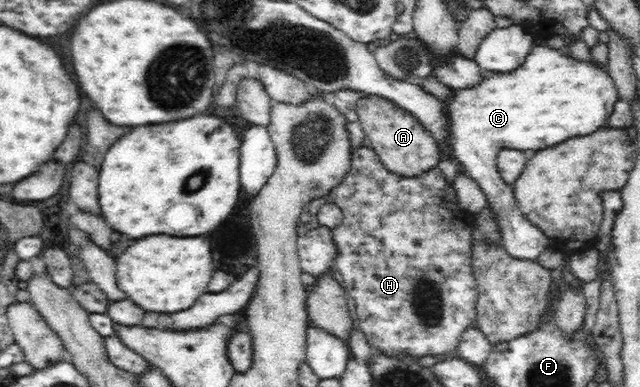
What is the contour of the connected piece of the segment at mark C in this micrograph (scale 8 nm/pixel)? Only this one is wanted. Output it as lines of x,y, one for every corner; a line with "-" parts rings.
534,45
522,67
510,73
490,71
484,73
484,79
470,89
454,89
453,101
444,102
448,116
448,146
452,147
453,159
459,161
460,167
482,188
487,197
490,221
495,221
501,231
502,245
510,256
518,259
536,261
539,255
549,251
548,237
522,213
518,207
513,186
507,184
496,174
496,158
500,150
517,149
534,151
552,147
570,139
590,135
596,129
604,127
606,119
613,113
614,105
620,100
618,90
607,68
600,64
581,61
547,45

